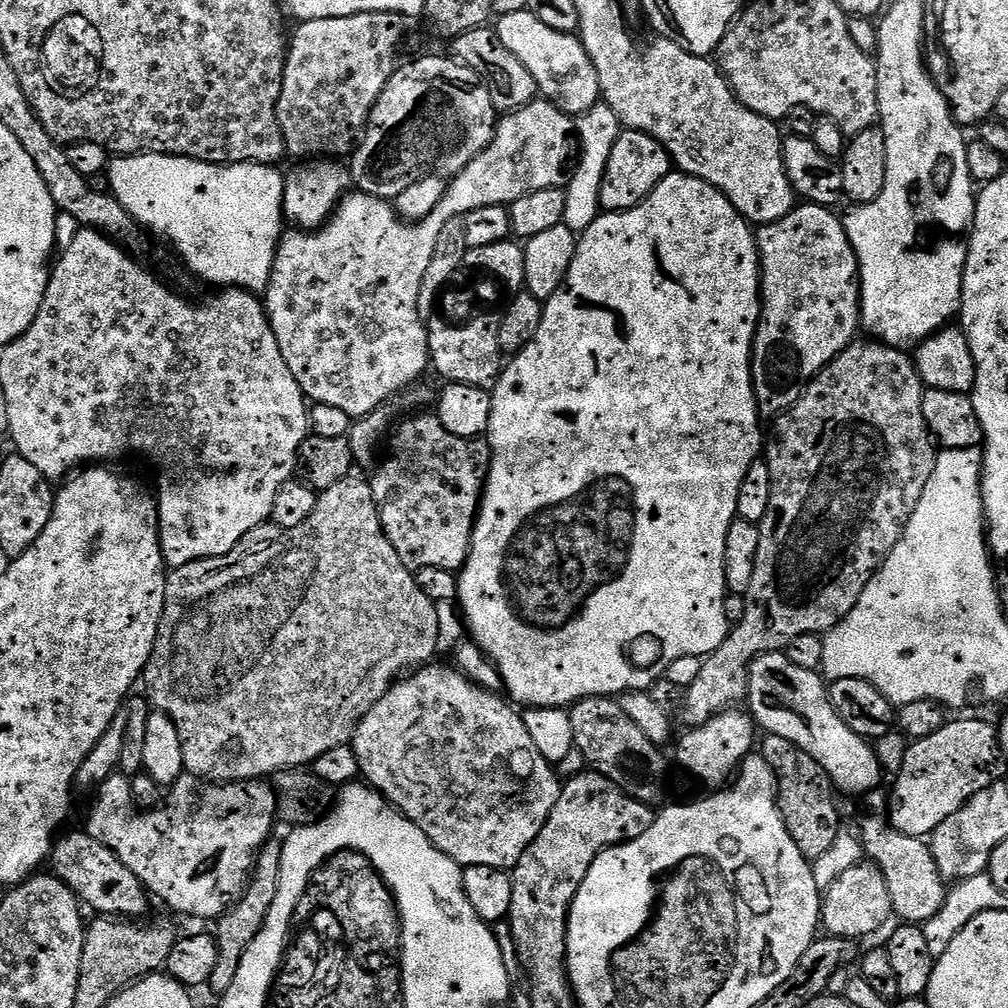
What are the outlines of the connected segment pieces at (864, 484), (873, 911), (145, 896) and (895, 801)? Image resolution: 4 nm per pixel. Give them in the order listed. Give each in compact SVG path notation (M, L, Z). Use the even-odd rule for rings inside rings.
M857 338L852 345L838 358L834 358L825 368L817 374L808 384L807 388L794 402L792 408L787 408L780 416L775 417L772 428L772 437L767 437L766 447L763 449L763 459L768 461L770 470L770 506L766 514L760 519L758 538L758 558L754 566L754 578L750 582L750 590L744 595L746 612L742 622L738 622L729 631L728 637L718 646L718 650L704 660L704 669L698 678L687 688L687 697L682 711L685 725L695 726L710 722L719 712L726 712L737 707L739 700L748 696L748 664L756 659L766 658L771 652L784 652L802 634L827 634L832 627L862 598L862 590L872 580L873 574L884 565L884 560L892 554L894 546L902 538L904 528L910 522L910 514L914 514L914 506L922 498L922 490L926 490L926 482L930 482L930 474L934 474L934 466L938 455L937 445L932 439L932 433L926 426L926 418L922 414L922 398L926 391L924 379L916 368L916 361L907 351L891 348L889 344L882 344L879 340L871 338Z
M871 862L851 866L822 896L823 931L829 936L839 936L842 940L863 941L863 936L874 935L893 916L886 878L880 867Z
M87 831L72 832L69 836L61 835L52 845L50 857L51 871L85 905L88 904L104 918L144 918L148 912L149 893L140 879L103 844Z
M949 719L941 726L937 733L929 737L913 739L908 745L905 758L902 760L901 769L894 773L896 785L891 785L890 823L902 834L907 836L931 837L933 832L946 822L970 798L974 798L976 792L986 790L997 779L996 767L1002 763L1000 754L1000 734L997 725L987 724L984 720L954 720Z

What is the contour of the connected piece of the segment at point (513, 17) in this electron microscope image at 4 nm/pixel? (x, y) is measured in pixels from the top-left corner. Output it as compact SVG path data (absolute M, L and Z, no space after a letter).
M519 12L499 17L494 24L498 38L534 78L539 95L562 109L567 116L579 118L601 103L598 74L590 62L590 54L582 46L579 35L550 30L546 22L538 22L532 12Z

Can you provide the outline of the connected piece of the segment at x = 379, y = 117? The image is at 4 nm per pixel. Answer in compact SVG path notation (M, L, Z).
M445 56L401 63L386 82L364 136L350 157L352 183L359 191L395 201L402 190L427 176L457 176L490 146L498 113L488 85L477 72Z

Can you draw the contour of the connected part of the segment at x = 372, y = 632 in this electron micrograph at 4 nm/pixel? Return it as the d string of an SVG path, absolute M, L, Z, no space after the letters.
M347 478L335 482L334 486L330 486L329 489L321 491L316 497L314 514L310 514L310 518L306 518L306 522L302 522L302 526L278 528L271 522L261 524L260 527L250 530L250 534L246 534L246 538L242 538L242 542L238 542L238 546L234 546L234 550L230 550L225 556L215 556L214 558L206 558L198 562L190 562L186 566L178 566L168 572L162 618L158 626L154 650L148 659L148 667L144 669L142 688L144 684L145 689L143 688L143 691L147 695L149 705L151 705L155 711L164 712L174 722L174 726L178 726L178 738L182 738L182 762L184 763L184 770L187 775L197 776L202 781L214 784L238 784L241 782L260 782L265 778L275 777L278 772L285 772L291 768L311 766L319 756L326 754L330 750L334 750L336 746L351 745L352 739L356 737L356 731L360 723L366 718L366 714L370 714L372 707L388 693L389 688L391 688L397 680L401 679L405 673L409 670L425 667L437 659L436 651L440 648L441 609L433 600L426 598L426 594L422 594L422 590L416 581L416 572L406 567L402 562L402 558L398 558L394 546L390 546L390 538L386 538L386 534L382 530L382 522L378 518L378 506L374 502L371 483L369 483L367 479L354 479L355 478Z

